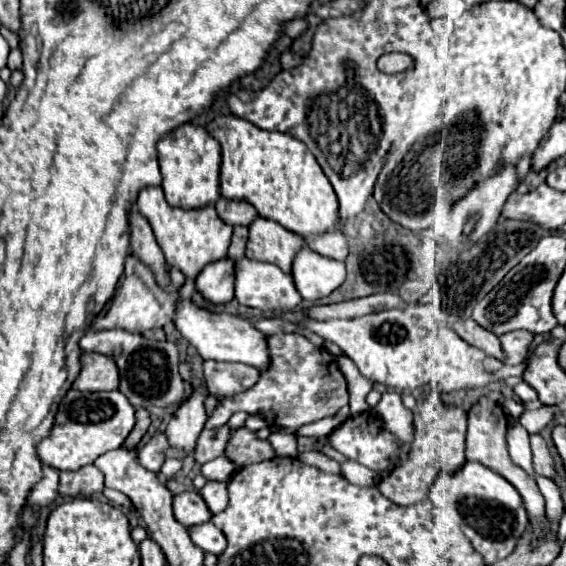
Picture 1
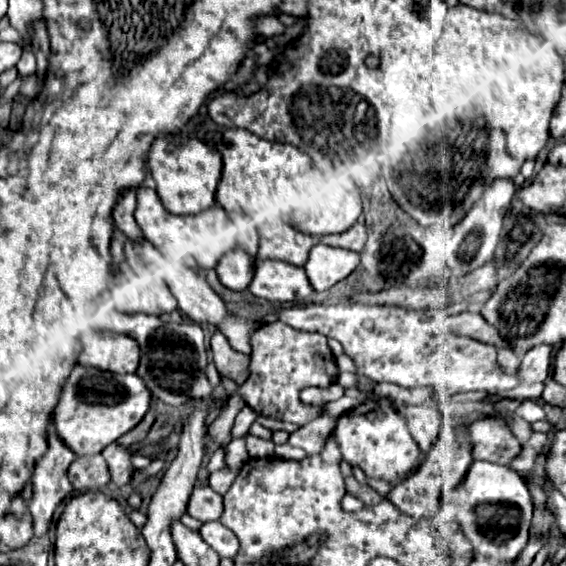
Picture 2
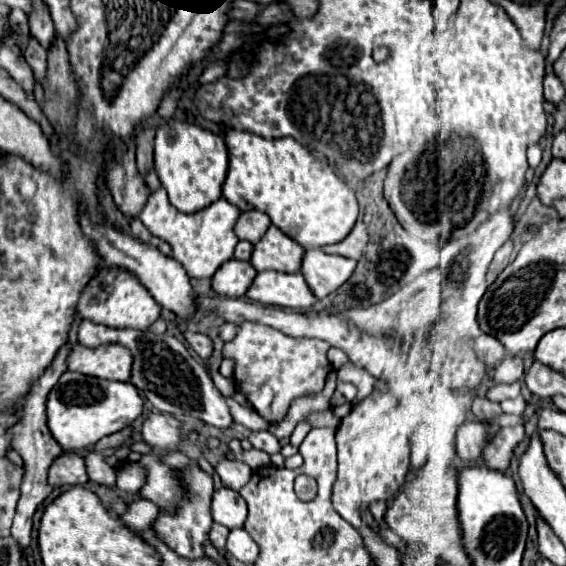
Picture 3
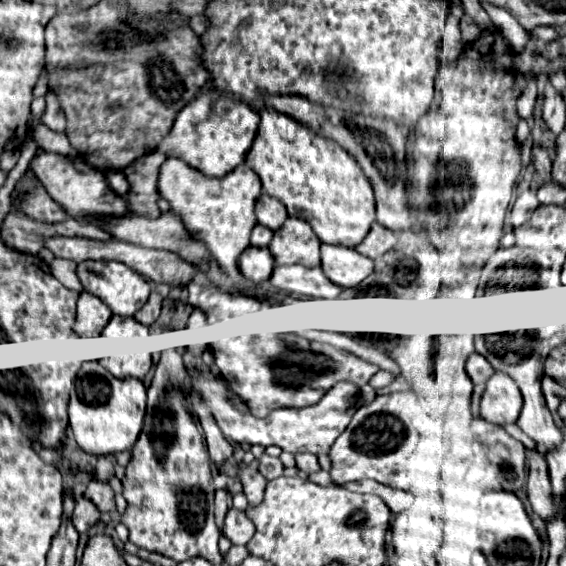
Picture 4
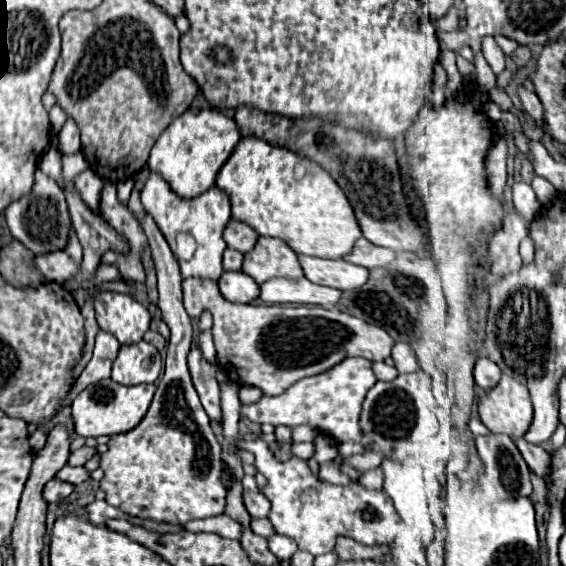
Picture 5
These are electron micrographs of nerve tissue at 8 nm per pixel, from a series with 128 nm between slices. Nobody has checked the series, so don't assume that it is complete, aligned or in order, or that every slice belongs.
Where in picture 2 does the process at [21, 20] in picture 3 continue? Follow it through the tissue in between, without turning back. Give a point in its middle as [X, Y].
[1, 57]

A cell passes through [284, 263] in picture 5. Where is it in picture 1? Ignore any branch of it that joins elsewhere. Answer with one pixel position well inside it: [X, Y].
[269, 241]

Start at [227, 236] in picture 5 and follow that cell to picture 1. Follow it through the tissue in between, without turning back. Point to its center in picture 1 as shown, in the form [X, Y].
[233, 213]

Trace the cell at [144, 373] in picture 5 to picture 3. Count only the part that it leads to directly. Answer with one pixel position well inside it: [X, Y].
[112, 363]

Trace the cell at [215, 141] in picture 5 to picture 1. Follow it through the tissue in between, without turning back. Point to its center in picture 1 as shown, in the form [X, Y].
[190, 161]

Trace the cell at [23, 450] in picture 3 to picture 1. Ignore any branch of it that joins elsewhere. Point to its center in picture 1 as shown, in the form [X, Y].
[45, 492]

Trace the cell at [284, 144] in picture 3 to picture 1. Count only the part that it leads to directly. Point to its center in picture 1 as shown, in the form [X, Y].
[275, 172]

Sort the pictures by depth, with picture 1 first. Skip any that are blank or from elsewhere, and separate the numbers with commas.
1, 2, 3, 4, 5

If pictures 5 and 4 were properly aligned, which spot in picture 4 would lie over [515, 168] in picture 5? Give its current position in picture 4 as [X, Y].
[523, 161]

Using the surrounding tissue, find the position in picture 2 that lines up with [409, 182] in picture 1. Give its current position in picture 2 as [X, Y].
[417, 171]

